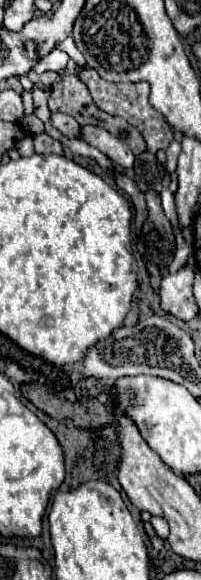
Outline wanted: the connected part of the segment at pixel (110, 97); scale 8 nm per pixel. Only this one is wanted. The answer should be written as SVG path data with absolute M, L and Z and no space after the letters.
M82 69L80 79L86 83L86 87L92 93L94 103L102 111L126 119L130 125L134 125L144 135L150 153L156 153L156 151L166 149L170 145L170 141L174 139L174 131L166 123L166 119L148 103L148 95L150 95L150 85L148 83L108 83L94 69Z

